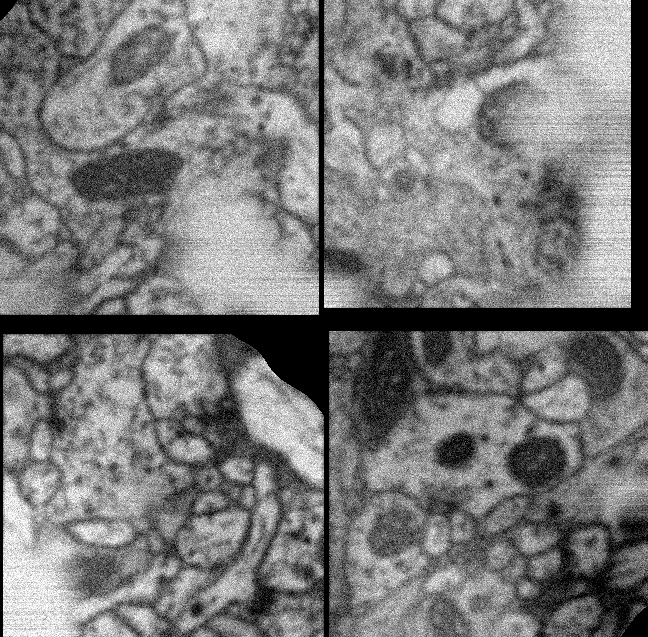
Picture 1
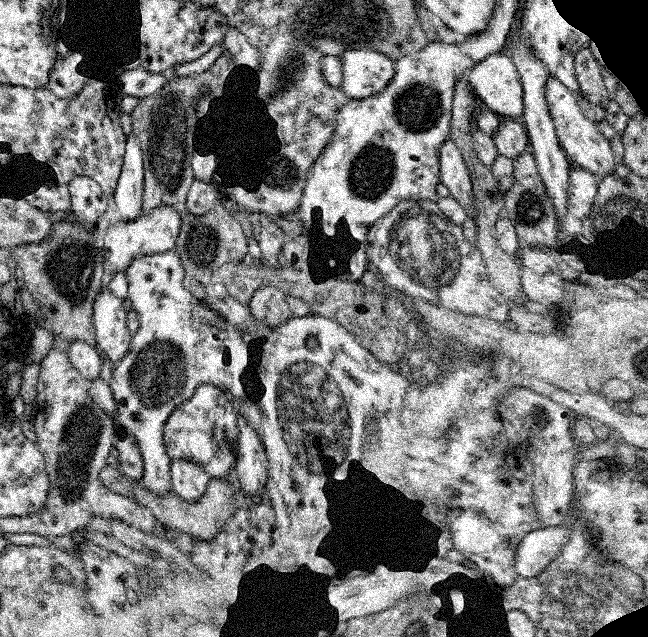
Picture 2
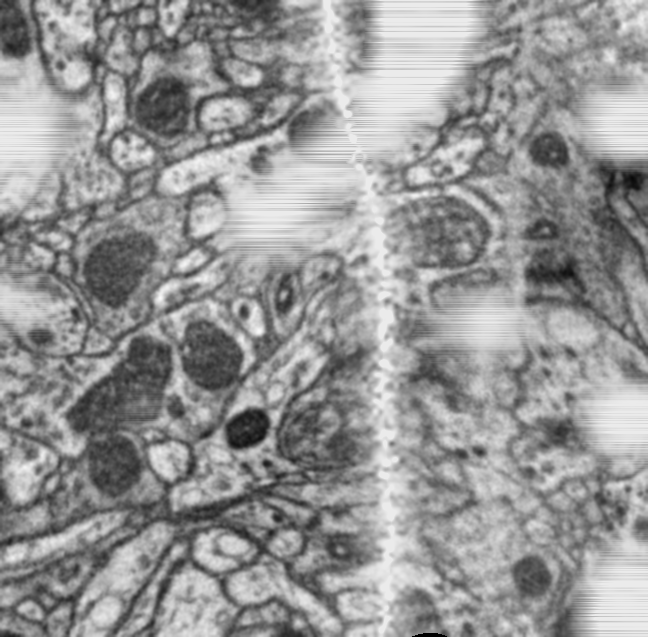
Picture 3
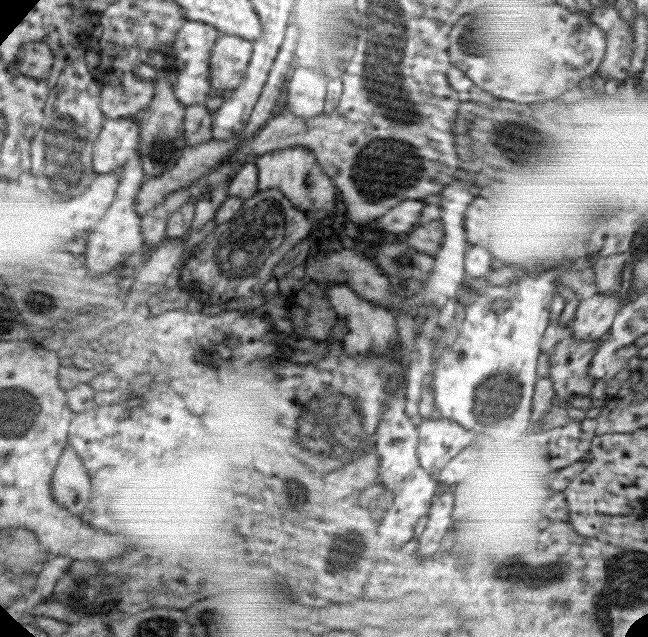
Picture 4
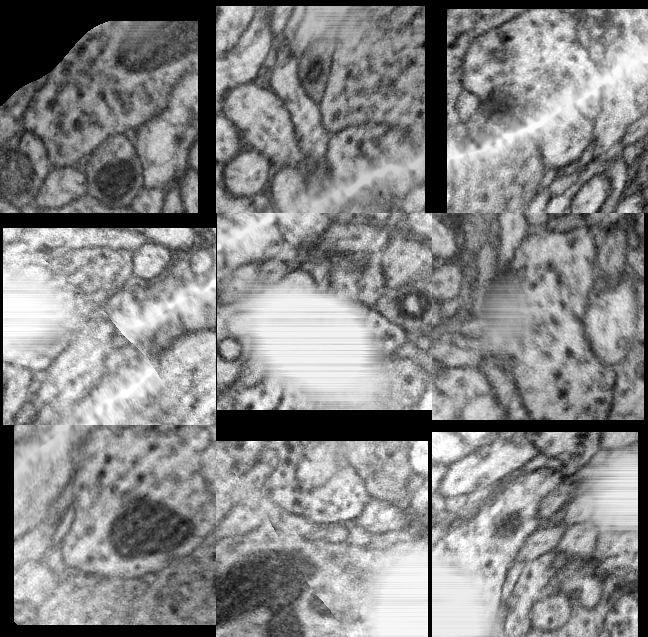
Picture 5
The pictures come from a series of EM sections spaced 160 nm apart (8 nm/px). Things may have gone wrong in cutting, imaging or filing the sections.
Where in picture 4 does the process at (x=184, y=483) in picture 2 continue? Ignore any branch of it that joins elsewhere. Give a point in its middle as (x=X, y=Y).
(x=465, y=462)

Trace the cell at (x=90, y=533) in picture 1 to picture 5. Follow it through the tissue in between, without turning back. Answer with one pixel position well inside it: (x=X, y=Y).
(x=460, y=409)

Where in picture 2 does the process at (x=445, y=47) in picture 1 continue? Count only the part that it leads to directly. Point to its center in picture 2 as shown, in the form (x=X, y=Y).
(x=202, y=520)

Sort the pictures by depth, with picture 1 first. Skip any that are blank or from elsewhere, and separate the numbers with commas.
1, 2, 3, 4, 5

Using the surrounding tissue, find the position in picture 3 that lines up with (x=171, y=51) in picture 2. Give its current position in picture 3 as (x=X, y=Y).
(x=56, y=296)

